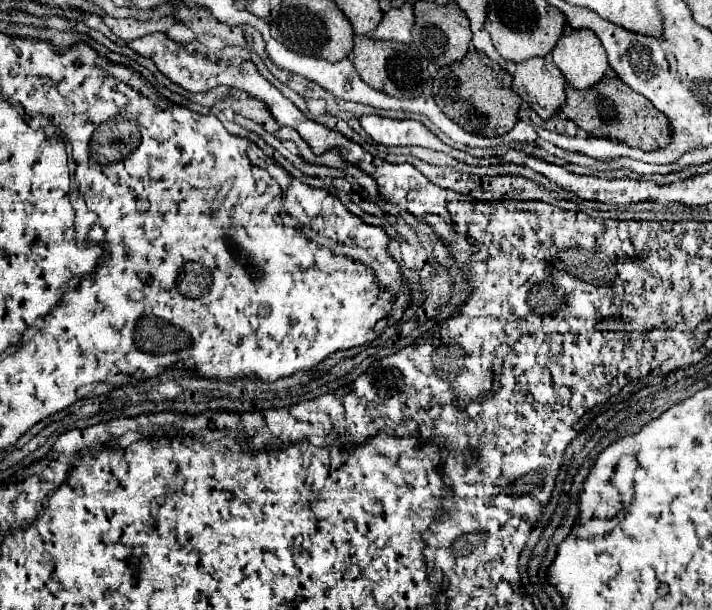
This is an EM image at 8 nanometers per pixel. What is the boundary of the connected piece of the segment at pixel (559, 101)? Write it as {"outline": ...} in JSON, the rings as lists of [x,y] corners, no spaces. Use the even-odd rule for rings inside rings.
{"outline":[[[544,56],[516,64],[512,90],[540,116],[550,118],[564,104],[564,74]]]}

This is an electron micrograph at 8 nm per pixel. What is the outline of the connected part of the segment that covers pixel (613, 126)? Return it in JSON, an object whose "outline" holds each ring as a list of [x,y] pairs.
{"outline":[[[606,74],[596,86],[588,90],[576,90],[572,86],[566,86],[566,104],[560,110],[590,136],[614,138],[642,150],[656,150],[670,142],[668,118],[660,114],[660,110],[656,110],[652,102],[648,102],[648,98],[626,86],[618,76]]]}

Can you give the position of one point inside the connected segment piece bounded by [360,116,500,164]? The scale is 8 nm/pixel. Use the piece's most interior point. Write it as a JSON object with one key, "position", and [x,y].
{"position":[407,132]}

